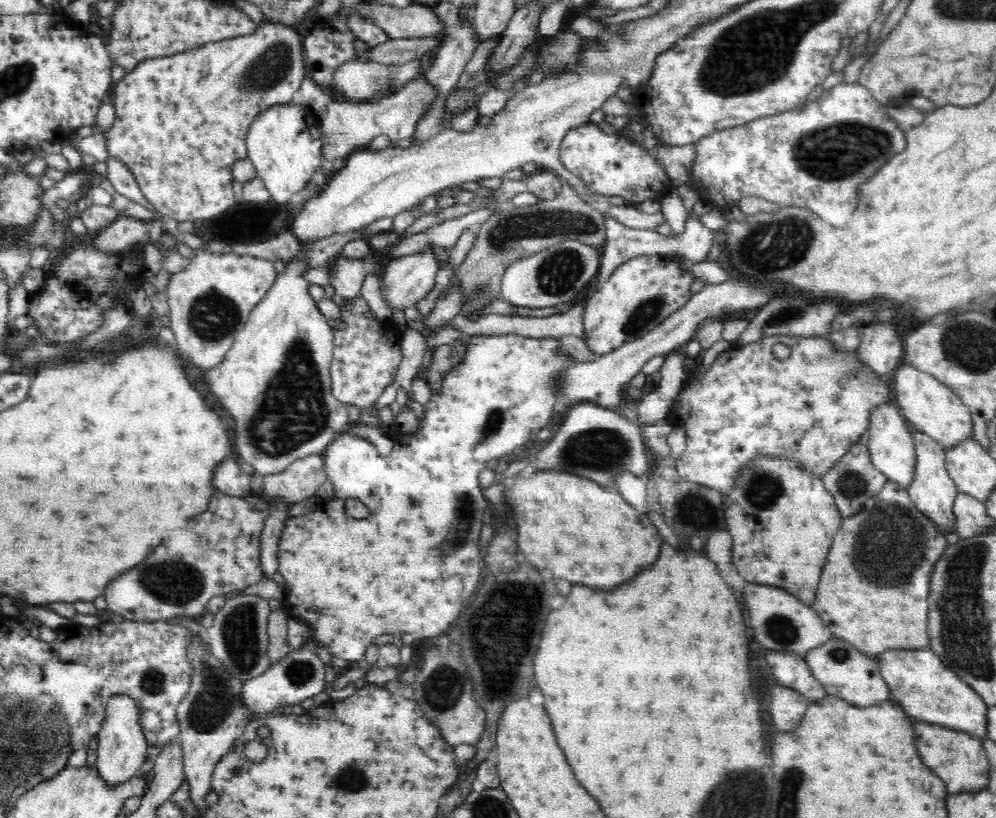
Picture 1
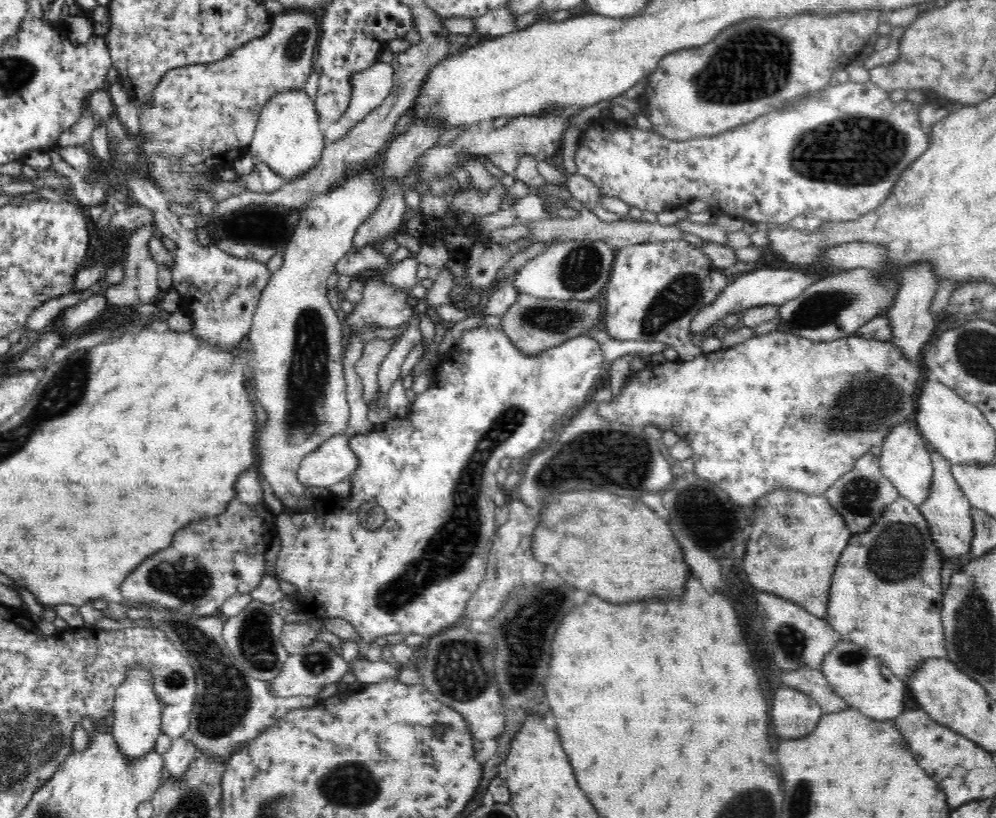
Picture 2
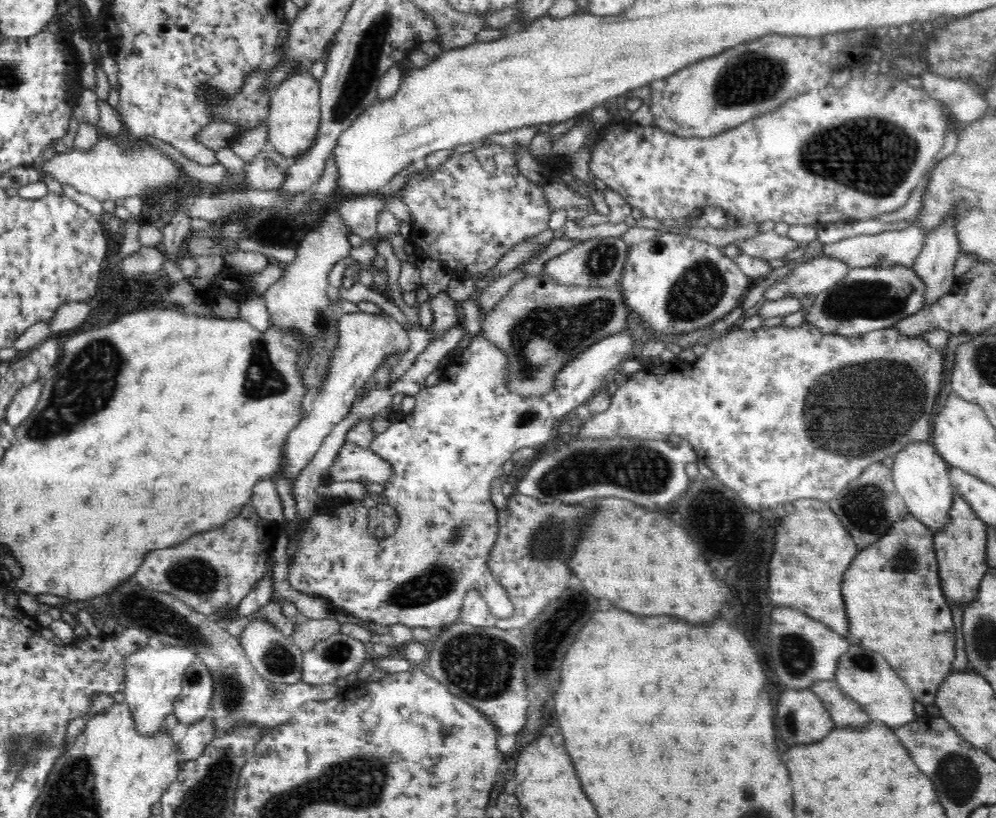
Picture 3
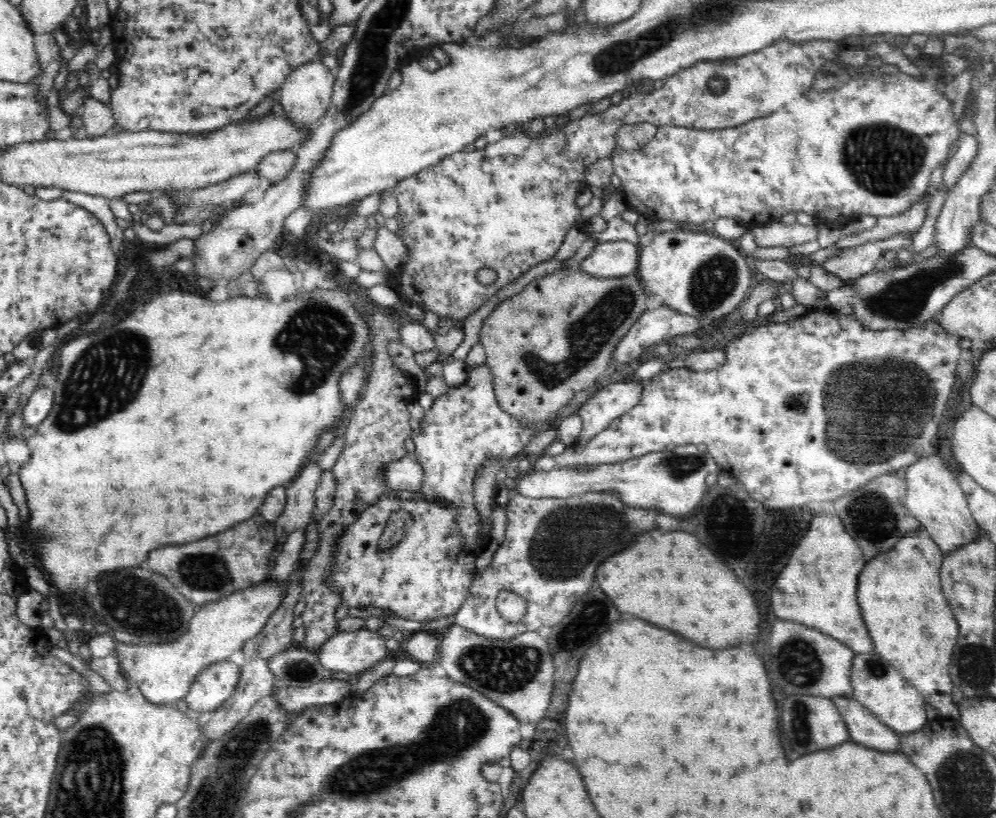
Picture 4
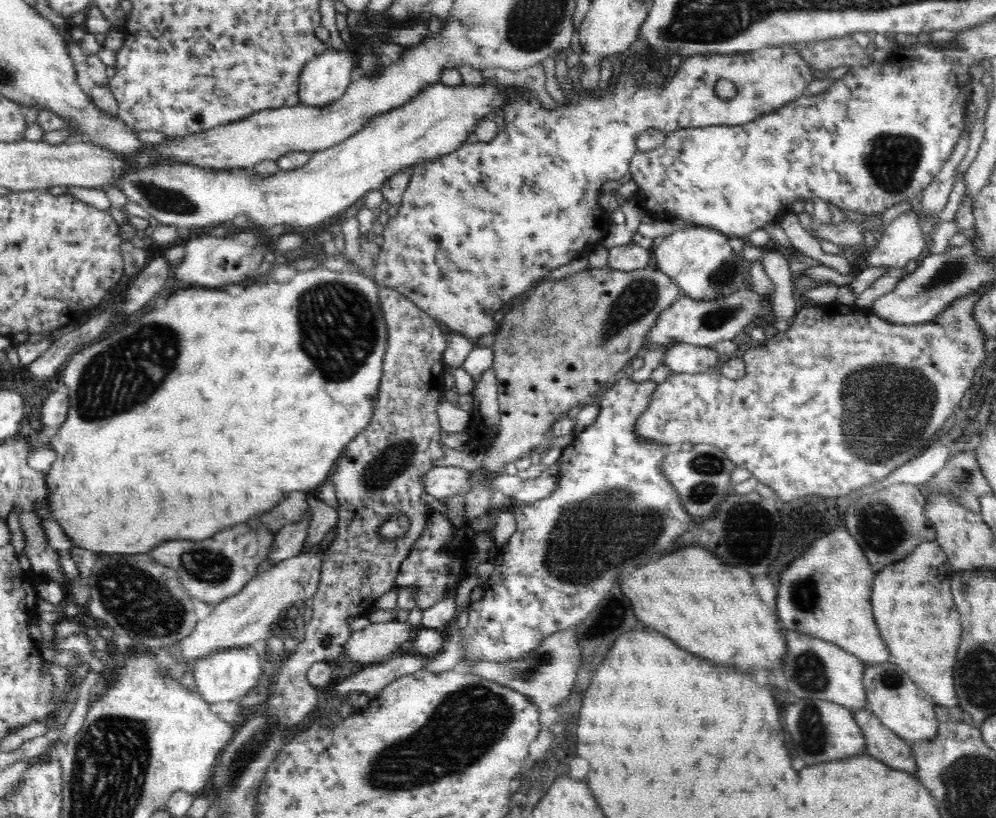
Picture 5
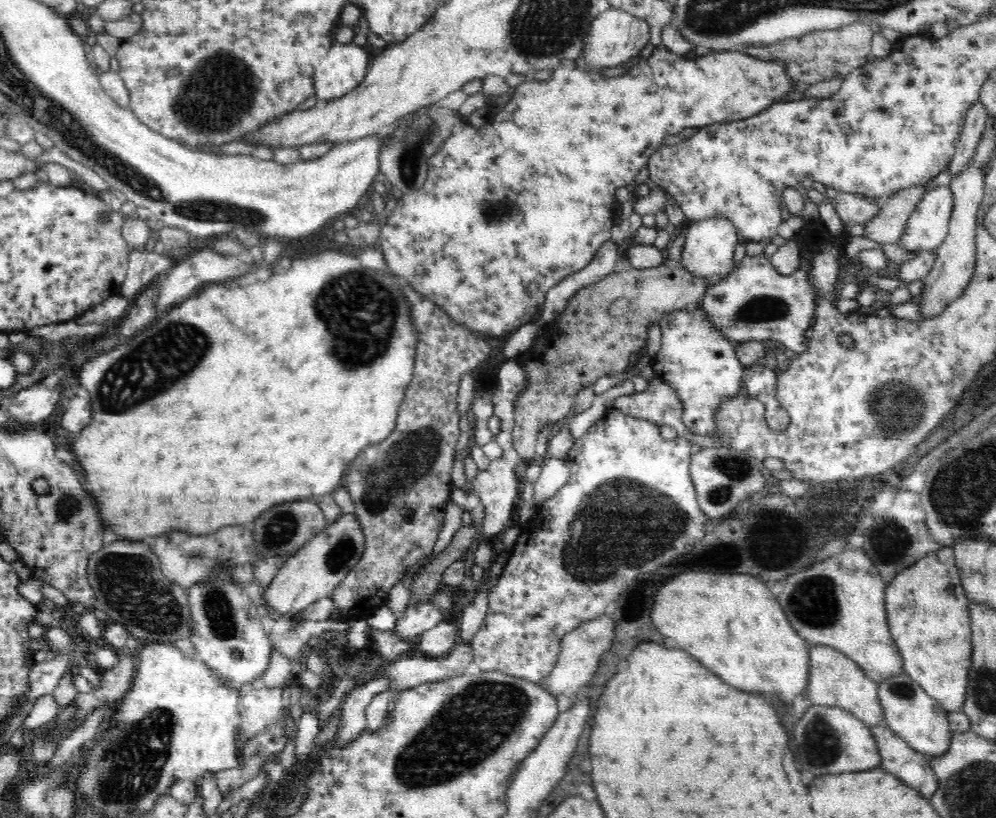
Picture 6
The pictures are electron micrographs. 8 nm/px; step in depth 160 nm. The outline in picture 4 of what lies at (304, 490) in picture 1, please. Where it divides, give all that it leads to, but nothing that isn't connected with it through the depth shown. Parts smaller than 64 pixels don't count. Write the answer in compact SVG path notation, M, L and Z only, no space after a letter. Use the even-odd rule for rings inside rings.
M412 457L394 460L384 470L384 481L391 490L408 490L416 492L421 486L422 470L420 463L412 460Z

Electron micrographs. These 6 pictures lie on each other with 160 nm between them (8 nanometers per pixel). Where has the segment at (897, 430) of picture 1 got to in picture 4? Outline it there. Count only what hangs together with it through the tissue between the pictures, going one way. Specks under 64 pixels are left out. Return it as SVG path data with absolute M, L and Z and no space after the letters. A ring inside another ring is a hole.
M937 452L910 464L907 467L904 484L908 510L921 522L921 526L930 533L944 554L976 540L979 524L970 512L968 501L955 475L944 465L944 460Z

